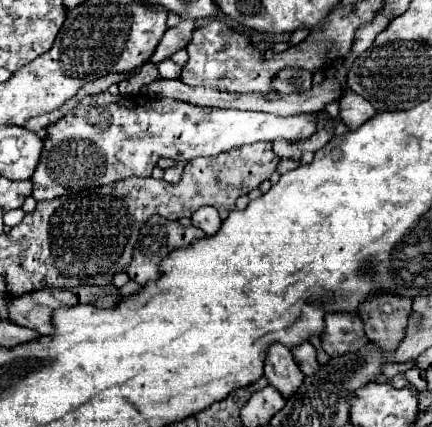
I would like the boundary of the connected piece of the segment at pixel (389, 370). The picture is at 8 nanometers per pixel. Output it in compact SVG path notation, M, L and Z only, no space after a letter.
M415 360L406 362L406 363L399 363L399 364L392 364L387 363L382 368L382 373L389 379L394 377L395 375L399 373L405 373L407 370L412 369L415 367Z

